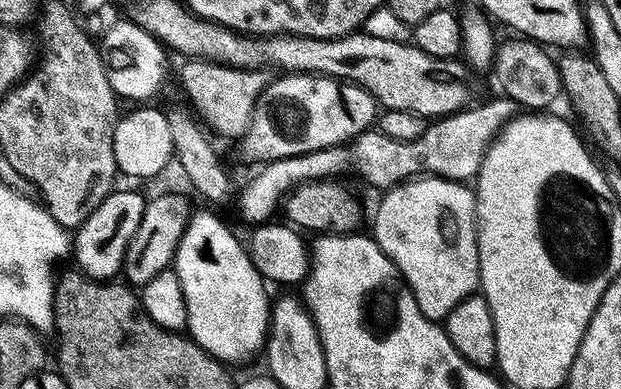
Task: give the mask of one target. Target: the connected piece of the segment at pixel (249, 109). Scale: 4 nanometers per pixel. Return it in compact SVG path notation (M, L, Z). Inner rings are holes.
M191 60L184 69L184 85L188 88L193 103L198 105L206 120L214 123L217 129L228 137L235 133L247 134L252 128L256 110L270 85L270 81L264 77L267 76L260 71L244 72L207 60Z

